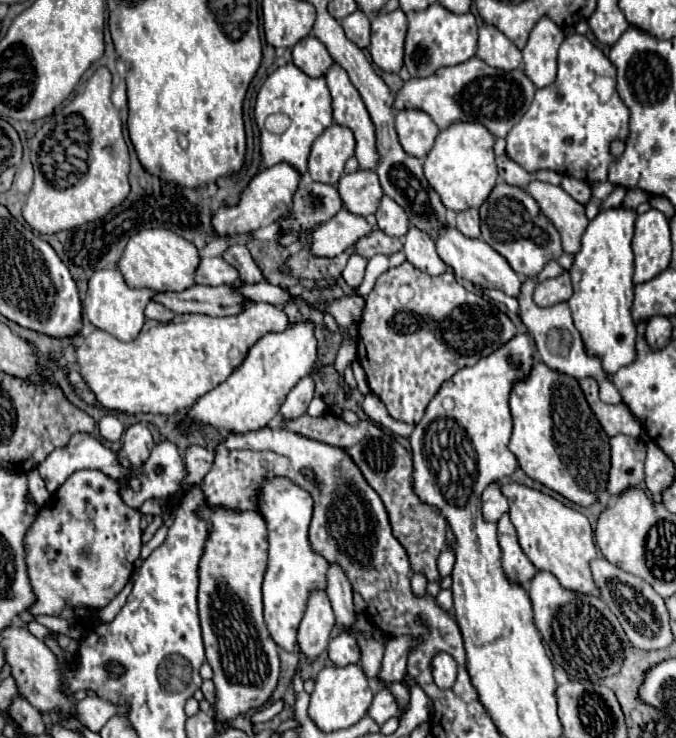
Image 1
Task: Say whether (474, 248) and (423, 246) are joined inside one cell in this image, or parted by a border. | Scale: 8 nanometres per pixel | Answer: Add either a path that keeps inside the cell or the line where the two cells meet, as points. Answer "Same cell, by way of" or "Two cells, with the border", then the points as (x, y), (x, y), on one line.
Two cells, with the border (434, 237), (435, 246), (438, 250), (439, 256), (443, 259), (443, 262), (445, 262), (445, 264), (448, 266), (448, 269)

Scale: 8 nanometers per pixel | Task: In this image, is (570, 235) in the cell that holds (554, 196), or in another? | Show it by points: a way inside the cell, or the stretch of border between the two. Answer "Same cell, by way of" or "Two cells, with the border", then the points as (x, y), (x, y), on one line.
Same cell, by way of (565, 215)

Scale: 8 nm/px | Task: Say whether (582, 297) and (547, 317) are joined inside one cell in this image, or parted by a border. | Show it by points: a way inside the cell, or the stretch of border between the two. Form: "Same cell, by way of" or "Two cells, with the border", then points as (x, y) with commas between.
Two cells, with the border (568, 302), (575, 326), (583, 337), (587, 354), (600, 356), (602, 358), (603, 370), (606, 373)

